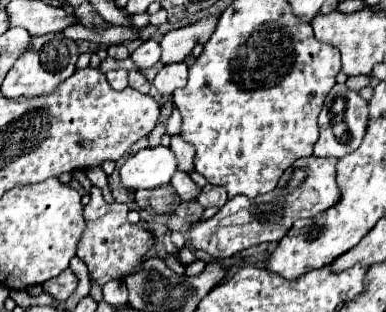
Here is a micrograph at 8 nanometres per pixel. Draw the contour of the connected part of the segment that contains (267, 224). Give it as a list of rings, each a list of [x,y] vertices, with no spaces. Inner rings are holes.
[[[307,157],[307,159],[295,161],[293,167],[285,171],[285,175],[279,179],[279,185],[271,193],[265,193],[253,199],[243,195],[233,197],[211,219],[203,223],[193,223],[191,245],[195,249],[209,253],[211,257],[231,257],[253,245],[279,243],[297,219],[313,217],[337,203],[339,189],[335,183],[335,163],[337,163],[335,157],[325,157],[325,159]],[[293,173],[297,175],[301,173],[303,179],[293,189],[289,189],[289,181]]]

